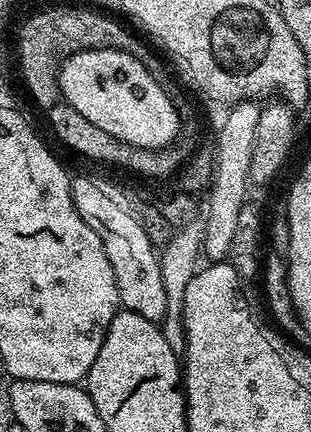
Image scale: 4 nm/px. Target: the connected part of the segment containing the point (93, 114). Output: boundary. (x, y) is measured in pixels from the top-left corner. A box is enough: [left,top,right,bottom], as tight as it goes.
[57,48,180,151]

